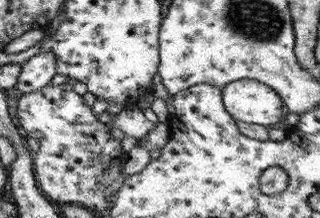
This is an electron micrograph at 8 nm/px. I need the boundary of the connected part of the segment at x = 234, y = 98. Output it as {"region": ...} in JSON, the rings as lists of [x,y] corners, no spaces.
{"region":[[[239,79],[220,89],[222,104],[234,122],[272,126],[283,117],[283,102],[271,88],[251,79]]]}

